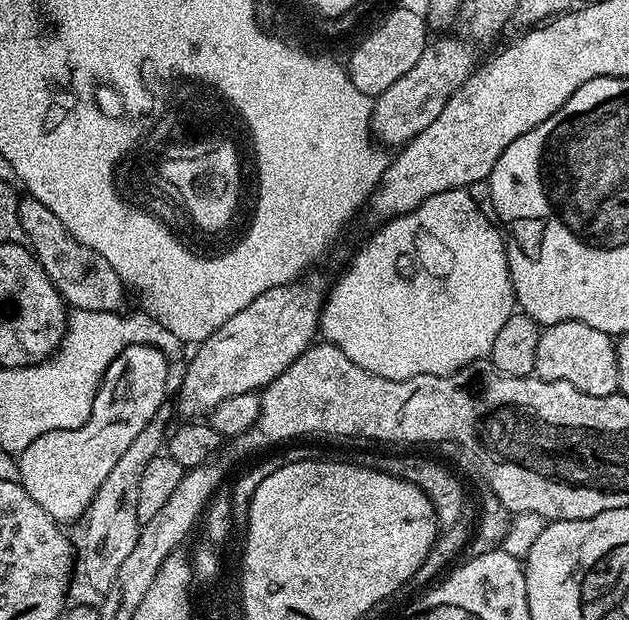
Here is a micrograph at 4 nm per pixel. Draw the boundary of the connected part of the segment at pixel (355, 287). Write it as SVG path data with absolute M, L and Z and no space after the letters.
M466 189L433 195L407 215L398 215L392 220L383 222L379 226L382 228L355 253L350 268L339 277L338 284L331 291L329 288L328 298L322 305L321 338L327 343L336 344L344 353L344 357L356 361L356 365L385 379L411 379L417 375L450 375L453 371L459 371L462 367L476 362L477 359L487 358L492 349L492 341L496 341L496 333L500 333L504 321L508 321L508 317L516 311L514 286L510 280L510 266L506 260L504 235L496 223L494 228L493 222L495 223L495 220L478 208L476 201Z

